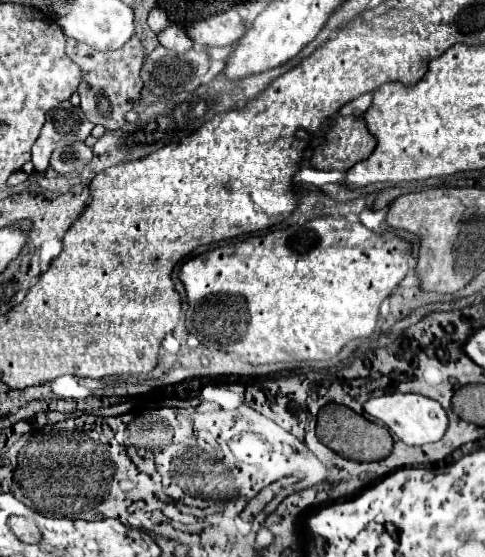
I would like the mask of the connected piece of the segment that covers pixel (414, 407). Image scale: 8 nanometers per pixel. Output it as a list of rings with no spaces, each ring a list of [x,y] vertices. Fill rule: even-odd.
[[[387,394],[379,398],[371,398],[363,404],[365,412],[371,414],[373,418],[381,420],[397,438],[401,438],[409,446],[421,446],[421,444],[431,444],[443,438],[445,428],[447,428],[447,414],[439,406],[439,402],[425,398],[421,394]]]

